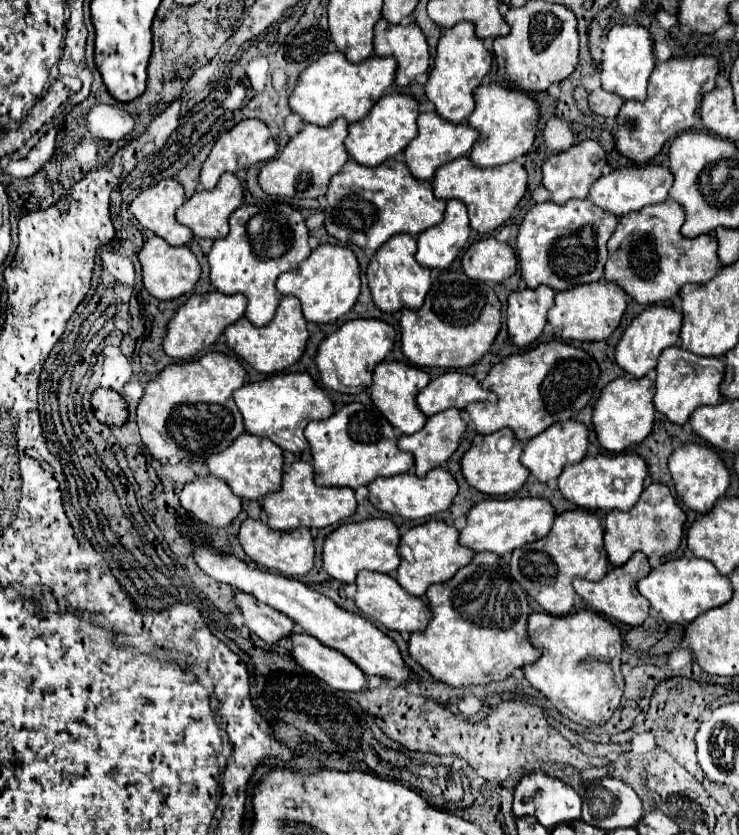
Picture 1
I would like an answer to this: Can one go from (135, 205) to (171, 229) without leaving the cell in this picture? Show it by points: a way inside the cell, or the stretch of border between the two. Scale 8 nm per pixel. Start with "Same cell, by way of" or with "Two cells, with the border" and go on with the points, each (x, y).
Same cell, by way of (154, 218)

